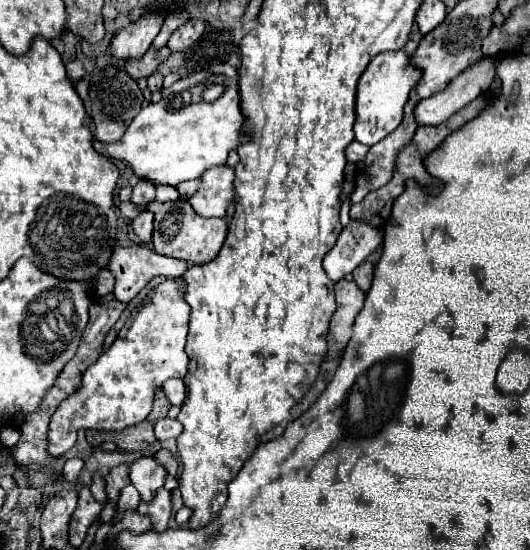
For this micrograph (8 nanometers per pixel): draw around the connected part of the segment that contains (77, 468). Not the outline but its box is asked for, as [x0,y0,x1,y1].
[63,459,83,483]

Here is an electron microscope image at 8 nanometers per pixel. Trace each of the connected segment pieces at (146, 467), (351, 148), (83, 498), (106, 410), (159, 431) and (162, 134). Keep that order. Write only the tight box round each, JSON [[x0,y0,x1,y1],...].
[[129,455,167,501],[345,141,369,163],[69,487,105,531],[47,279,189,457],[155,417,183,441],[101,63,245,187]]

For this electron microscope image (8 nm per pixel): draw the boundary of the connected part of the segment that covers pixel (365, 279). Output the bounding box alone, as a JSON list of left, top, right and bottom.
[353,261,373,293]

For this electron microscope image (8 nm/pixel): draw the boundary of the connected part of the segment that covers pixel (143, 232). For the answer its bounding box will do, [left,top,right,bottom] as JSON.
[133,211,153,243]

